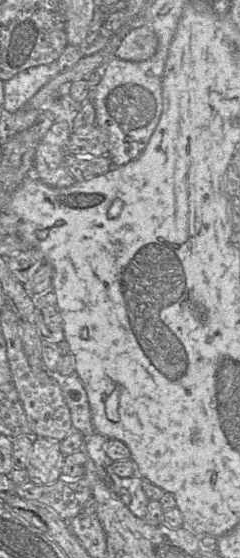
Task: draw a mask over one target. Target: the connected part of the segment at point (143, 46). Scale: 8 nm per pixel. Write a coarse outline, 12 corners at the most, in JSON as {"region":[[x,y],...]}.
{"region":[[145,24],[133,27],[115,51],[121,60],[142,62],[158,48]]}

